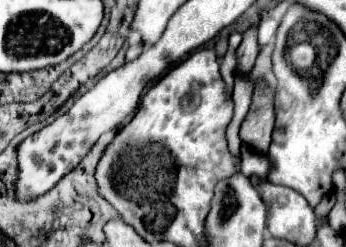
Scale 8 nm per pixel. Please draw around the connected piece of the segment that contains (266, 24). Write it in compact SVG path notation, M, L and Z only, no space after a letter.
M269 16L269 18L261 18L261 26L259 26L259 32L257 32L257 44L259 44L259 50L263 50L265 44L271 44L273 42L273 36L275 36L275 28L279 26L279 22Z

